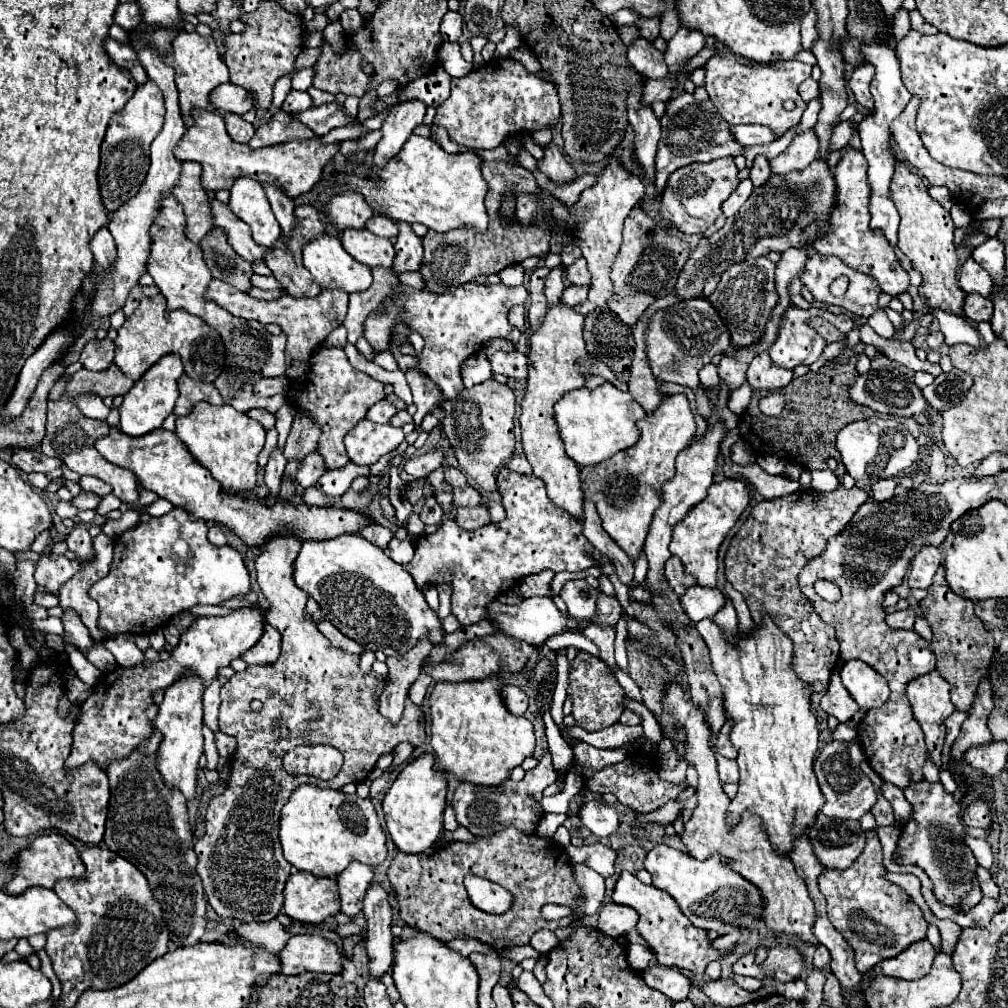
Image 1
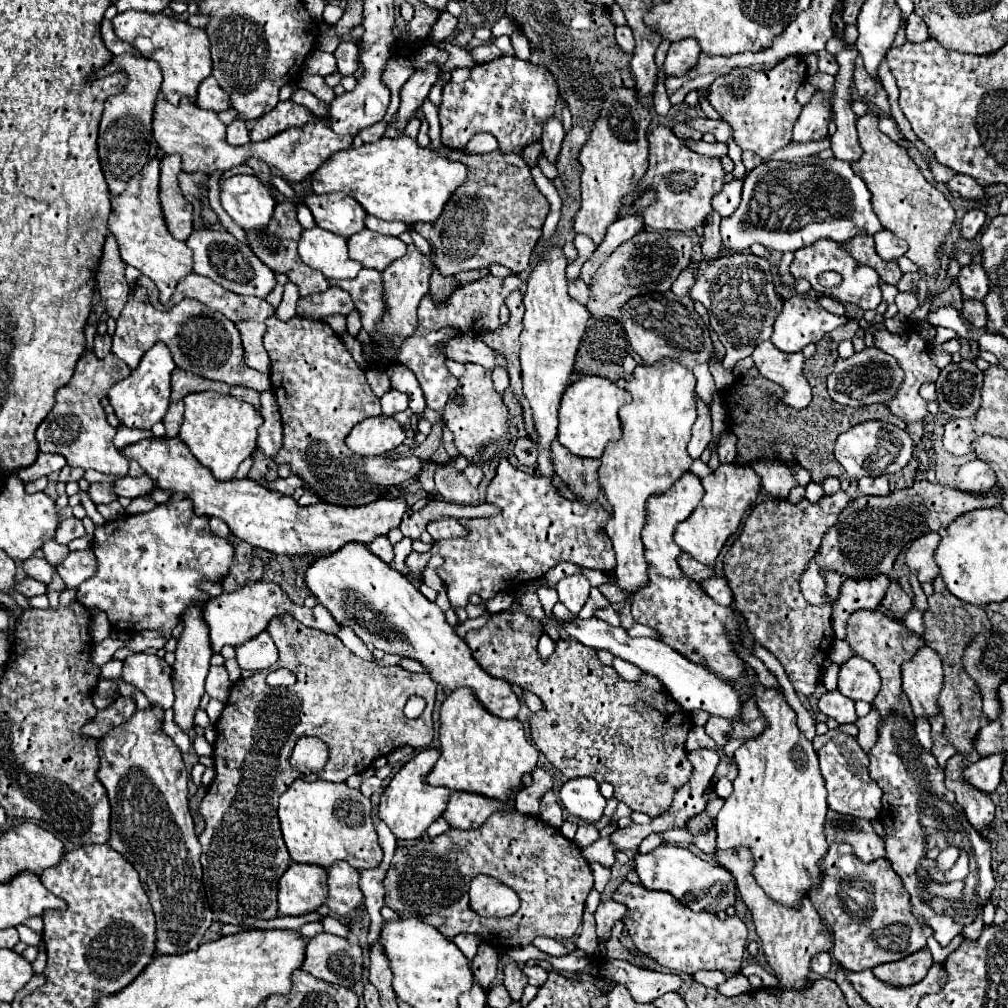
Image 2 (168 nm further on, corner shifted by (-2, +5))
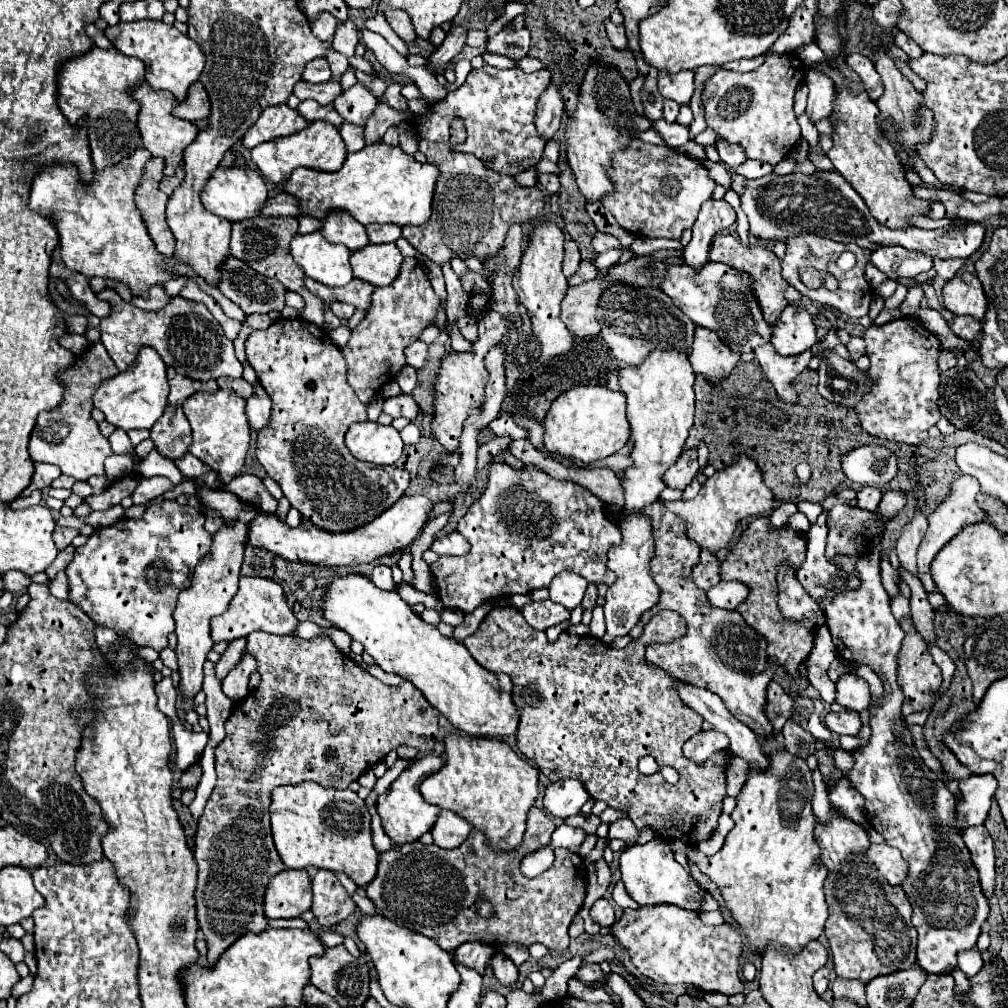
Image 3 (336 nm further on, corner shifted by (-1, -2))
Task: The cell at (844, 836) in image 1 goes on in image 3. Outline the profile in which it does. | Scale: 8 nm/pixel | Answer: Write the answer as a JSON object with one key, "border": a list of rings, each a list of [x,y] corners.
{"border":[[[870,844],[866,856],[876,864],[880,874],[890,884],[900,884],[906,876],[906,862],[902,860],[900,852],[888,844]]]}

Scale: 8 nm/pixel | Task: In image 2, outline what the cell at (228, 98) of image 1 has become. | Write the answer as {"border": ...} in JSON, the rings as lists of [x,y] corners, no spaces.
{"border":[[[207,77],[201,81],[199,91],[197,91],[197,107],[207,109],[207,111],[225,111],[229,109],[229,95],[217,85],[217,81],[213,77]]]}

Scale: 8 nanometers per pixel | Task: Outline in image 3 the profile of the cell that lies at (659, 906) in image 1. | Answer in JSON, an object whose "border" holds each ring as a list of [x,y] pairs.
{"border":[[[656,904],[656,906],[640,906],[636,910],[626,908],[622,918],[612,924],[612,934],[624,946],[634,962],[634,966],[648,978],[662,982],[662,984],[694,984],[704,992],[722,992],[722,994],[738,994],[744,990],[744,982],[738,976],[740,968],[740,954],[742,954],[742,934],[732,924],[718,924],[706,926],[694,910],[682,910],[670,904]]]}

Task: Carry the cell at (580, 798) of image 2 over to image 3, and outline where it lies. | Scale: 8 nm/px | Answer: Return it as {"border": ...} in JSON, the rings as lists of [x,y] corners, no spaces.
{"border":[[[558,780],[546,786],[544,806],[552,812],[552,816],[568,818],[578,816],[588,800],[590,794],[580,780]]]}

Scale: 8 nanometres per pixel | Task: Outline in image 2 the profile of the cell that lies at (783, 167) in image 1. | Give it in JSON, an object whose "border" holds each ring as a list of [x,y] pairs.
{"border":[[[815,91],[793,127],[793,141],[819,141],[827,137],[829,121],[831,105],[821,91]]]}

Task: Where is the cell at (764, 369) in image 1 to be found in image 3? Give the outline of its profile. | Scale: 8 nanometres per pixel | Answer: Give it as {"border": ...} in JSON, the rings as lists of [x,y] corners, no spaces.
{"border":[[[764,344],[754,350],[754,358],[758,360],[768,382],[774,386],[778,398],[786,404],[798,404],[798,392],[794,390],[794,380],[808,366],[812,358],[810,350],[798,356],[780,356],[772,344]]]}

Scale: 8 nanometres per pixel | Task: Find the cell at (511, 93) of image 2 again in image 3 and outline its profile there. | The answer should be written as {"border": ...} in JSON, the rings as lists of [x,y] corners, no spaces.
{"border":[[[484,66],[480,70],[472,70],[466,78],[466,82],[456,88],[454,92],[448,92],[448,96],[440,102],[434,104],[434,112],[428,112],[428,118],[416,126],[418,136],[432,140],[432,142],[444,142],[448,144],[450,140],[450,124],[454,118],[468,118],[468,136],[462,144],[454,144],[452,148],[458,152],[470,152],[482,160],[486,160],[488,168],[494,168],[496,172],[504,172],[510,176],[516,176],[518,172],[524,172],[526,168],[534,168],[538,160],[542,158],[546,142],[540,140],[536,128],[534,128],[534,114],[536,114],[536,104],[538,98],[546,92],[550,86],[550,72],[548,70],[538,70],[532,74],[526,74],[518,68],[512,70],[498,70],[492,66]]]}

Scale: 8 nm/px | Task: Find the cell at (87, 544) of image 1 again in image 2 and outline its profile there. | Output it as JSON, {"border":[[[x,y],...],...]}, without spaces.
{"border":[[[69,517],[69,519],[63,519],[59,523],[59,529],[57,529],[57,535],[55,535],[55,541],[59,545],[69,545],[73,539],[77,537],[83,537],[85,535],[85,529],[83,529],[83,523],[75,517]]]}

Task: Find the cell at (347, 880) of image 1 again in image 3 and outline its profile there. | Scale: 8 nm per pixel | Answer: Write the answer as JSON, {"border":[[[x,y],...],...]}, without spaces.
{"border":[[[318,870],[316,876],[312,876],[312,912],[320,926],[330,928],[356,912],[356,904],[350,898],[350,894],[340,884],[336,872],[332,870]]]}

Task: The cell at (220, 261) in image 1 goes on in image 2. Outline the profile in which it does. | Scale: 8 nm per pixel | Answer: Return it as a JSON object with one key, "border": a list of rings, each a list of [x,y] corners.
{"border":[[[205,227],[195,229],[191,233],[191,237],[187,239],[187,245],[193,251],[193,273],[213,279],[227,291],[233,291],[233,293],[245,295],[245,297],[253,295],[253,297],[265,299],[277,285],[275,273],[267,265],[263,265],[245,243],[237,241],[233,235],[229,235],[225,231],[213,231],[213,229],[205,229]]]}

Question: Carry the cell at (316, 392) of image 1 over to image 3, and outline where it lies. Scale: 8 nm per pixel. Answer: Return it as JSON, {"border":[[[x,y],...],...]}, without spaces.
{"border":[[[278,318],[276,322],[272,322],[270,328],[252,332],[248,336],[246,356],[274,404],[274,416],[270,418],[270,426],[258,432],[256,458],[266,468],[268,476],[280,484],[288,502],[296,510],[300,510],[304,518],[308,518],[320,528],[344,532],[374,520],[396,500],[400,500],[400,496],[410,484],[408,470],[396,466],[372,466],[356,460],[350,450],[344,450],[344,434],[348,432],[350,424],[368,420],[368,414],[366,404],[358,400],[356,392],[346,380],[348,366],[340,348],[332,344],[324,328],[318,328],[302,318]]]}

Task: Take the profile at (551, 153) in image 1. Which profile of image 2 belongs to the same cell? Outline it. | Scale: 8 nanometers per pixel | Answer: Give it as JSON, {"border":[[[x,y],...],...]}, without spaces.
{"border":[[[549,117],[543,123],[543,133],[541,133],[541,145],[543,145],[543,155],[555,163],[557,153],[561,149],[561,141],[563,141],[563,125],[557,117]]]}

